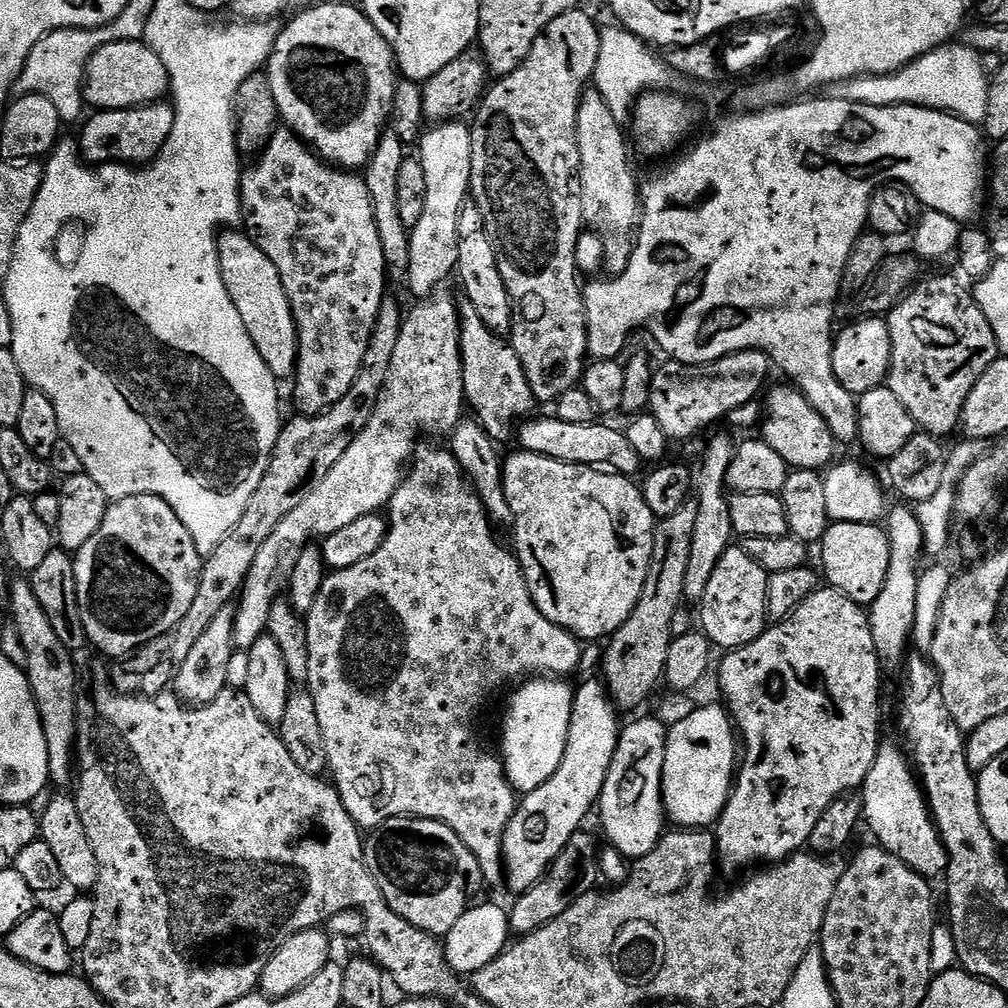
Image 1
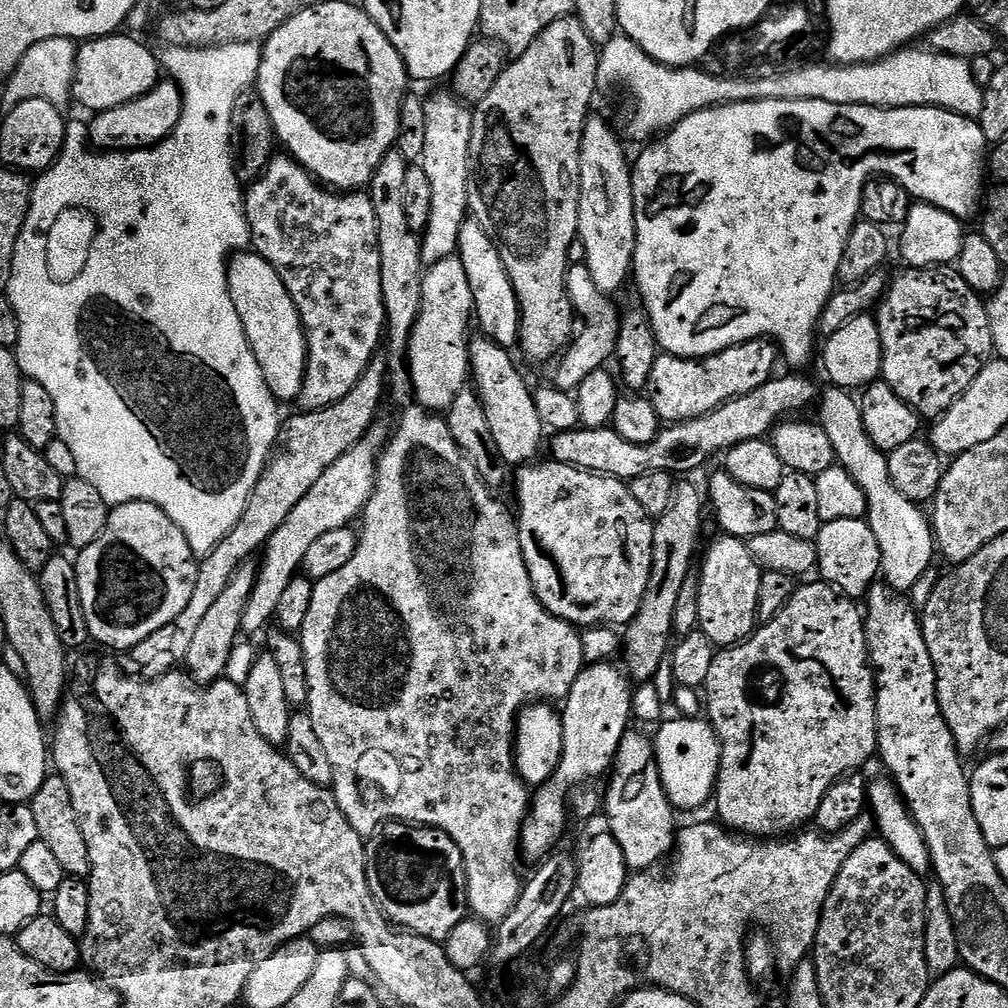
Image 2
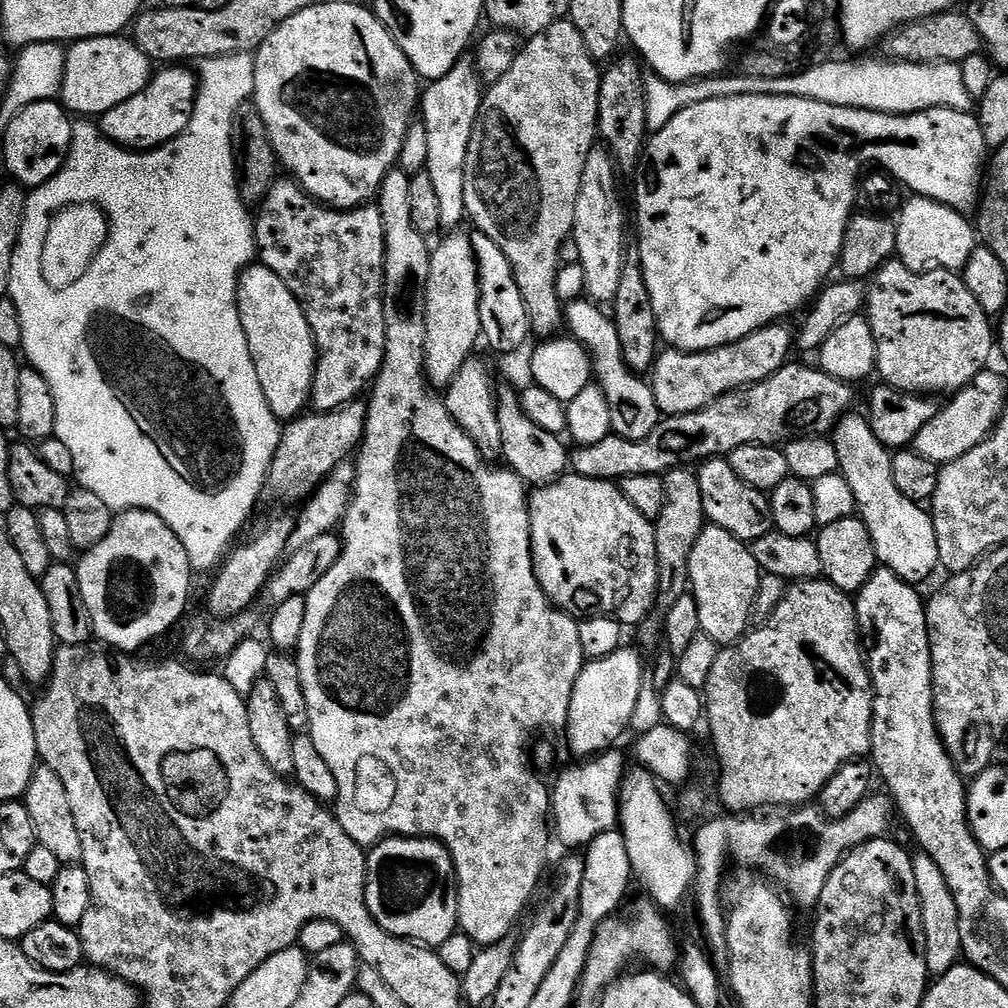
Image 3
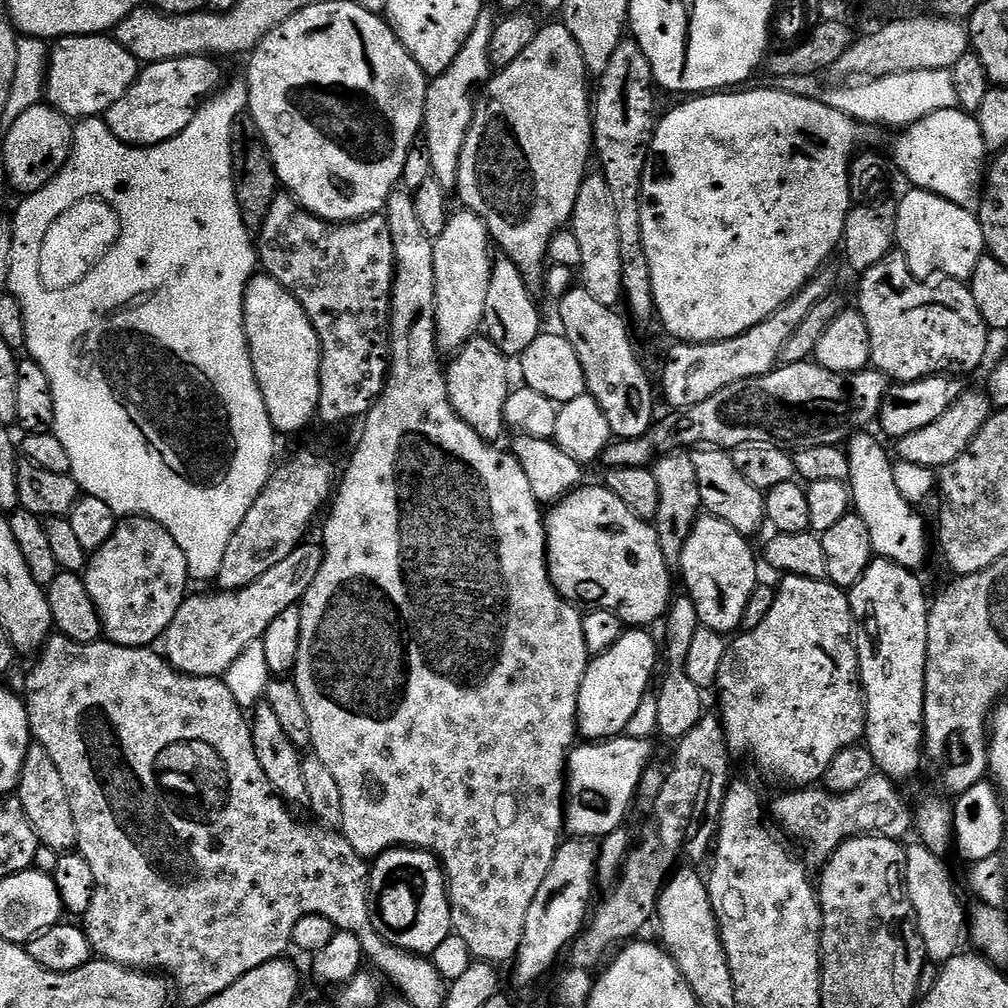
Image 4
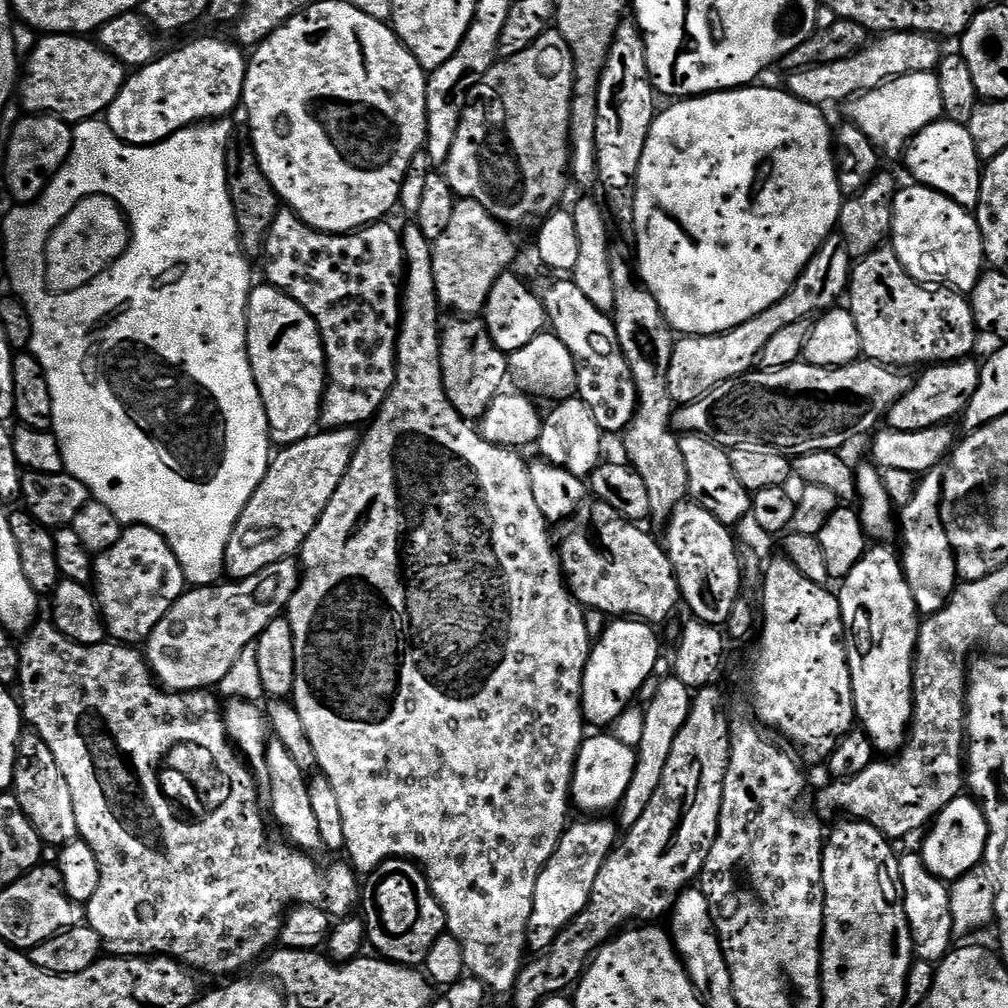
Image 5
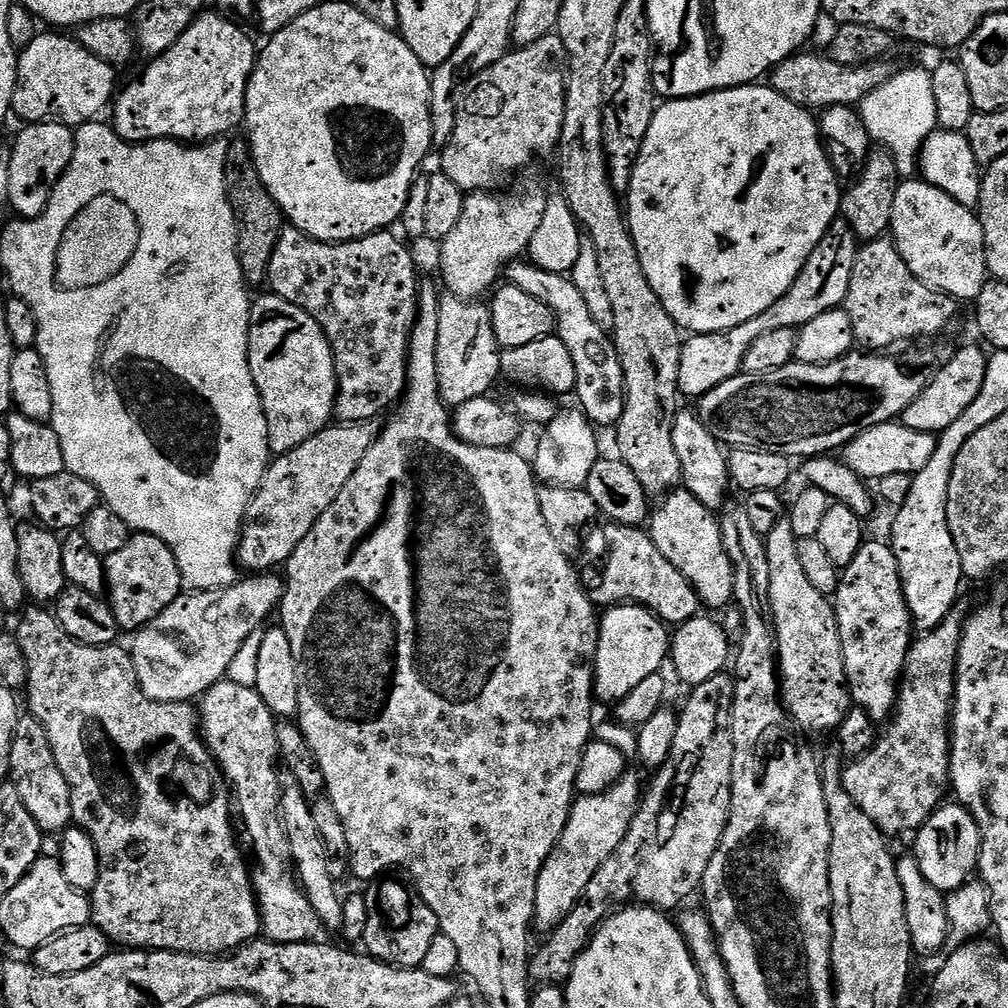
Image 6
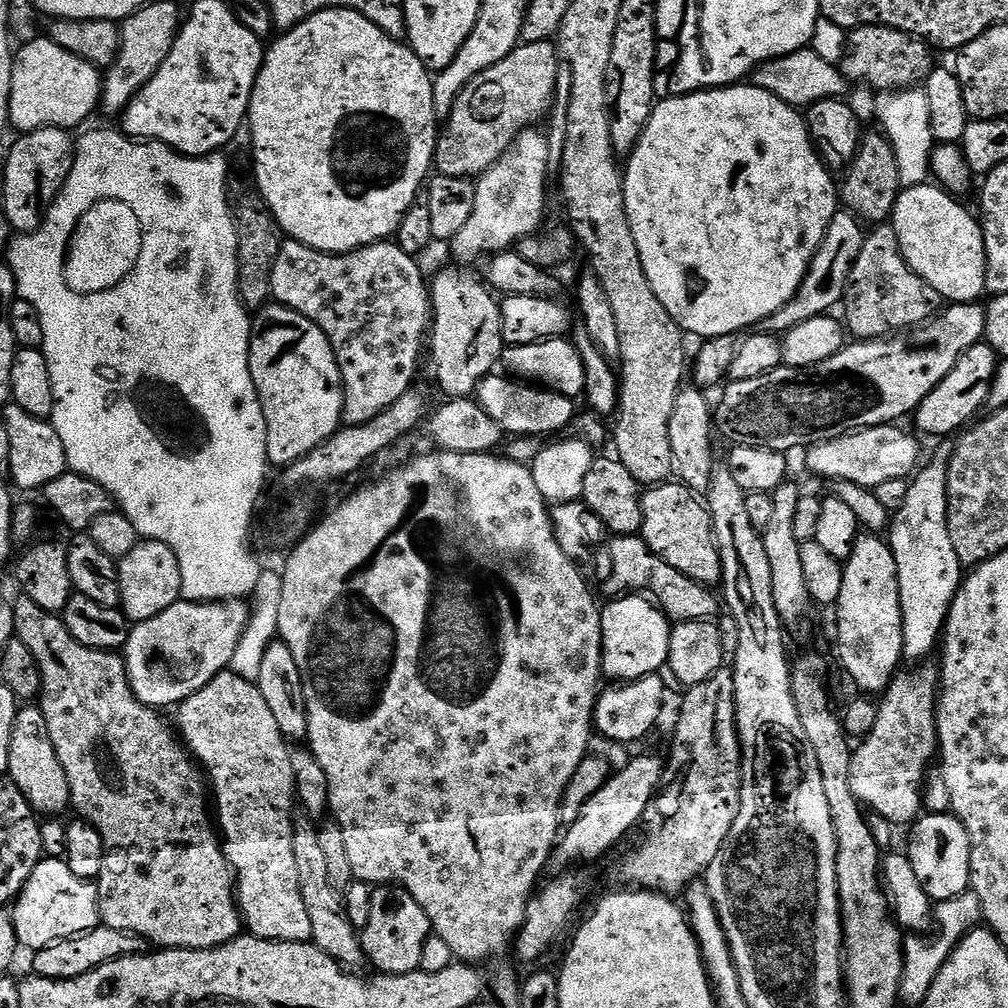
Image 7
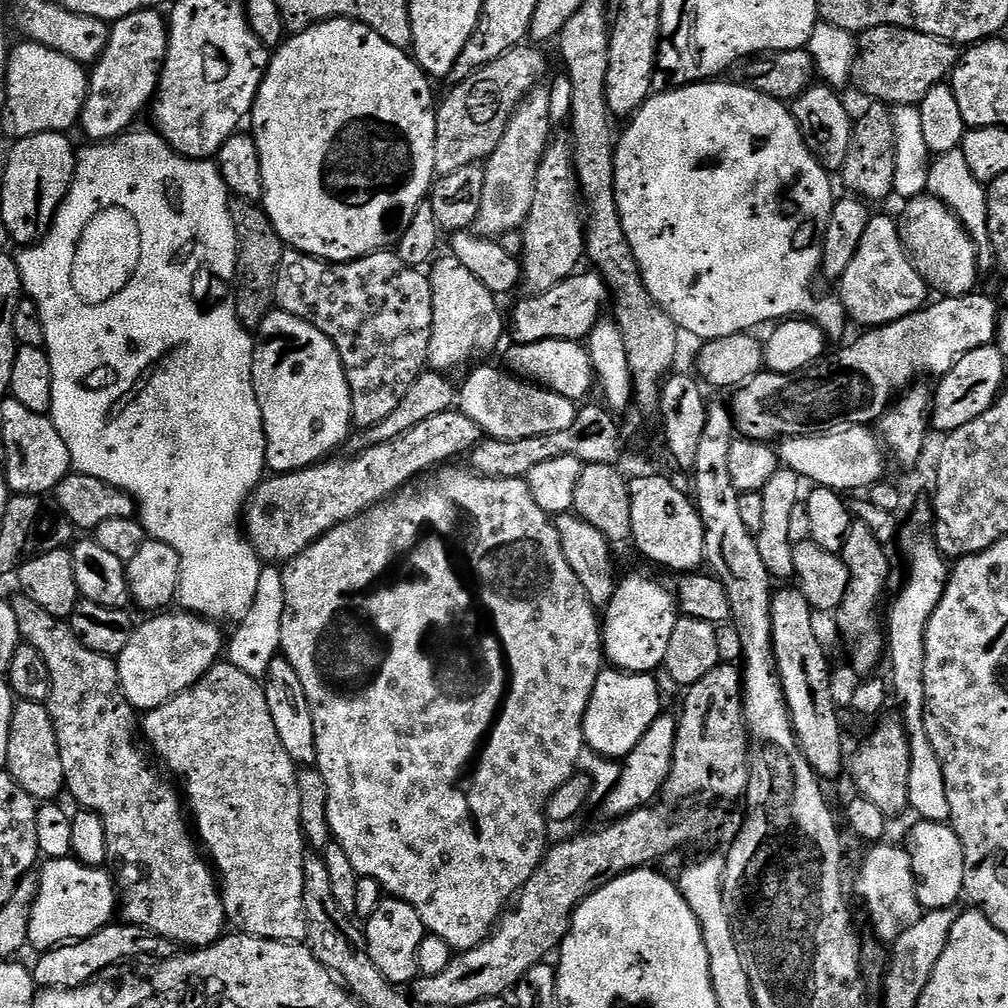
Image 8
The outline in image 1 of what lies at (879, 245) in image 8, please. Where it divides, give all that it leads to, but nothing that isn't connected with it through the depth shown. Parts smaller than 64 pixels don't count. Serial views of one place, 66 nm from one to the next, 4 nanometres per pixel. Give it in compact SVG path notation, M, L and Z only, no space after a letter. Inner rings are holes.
M932 276L929 280L924 278L892 307L892 311L887 313L886 319L892 339L892 357L890 358L886 386L896 395L898 402L902 402L902 406L906 406L910 418L914 418L916 427L921 433L928 433L929 436L935 438L943 438L942 436L948 436L952 431L957 431L960 428L960 415L966 406L966 398L970 398L970 390L974 390L978 378L982 378L984 371L998 359L998 345L994 338L994 330L990 330L990 322L986 322L986 314L982 314L975 295L969 289L967 292L952 276Z

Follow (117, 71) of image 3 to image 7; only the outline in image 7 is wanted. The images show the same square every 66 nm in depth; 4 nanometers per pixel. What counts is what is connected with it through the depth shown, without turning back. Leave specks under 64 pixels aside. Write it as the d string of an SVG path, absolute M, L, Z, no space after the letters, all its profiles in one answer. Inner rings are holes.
M37 38L29 40L23 45L24 48L15 53L12 61L12 77L10 78L10 106L8 107L8 122L13 129L17 128L17 133L37 132L40 128L62 128L65 130L73 130L79 124L84 124L91 118L100 108L100 93L104 90L104 82L102 79L101 69L96 68L90 62L86 62L86 58L78 58L78 54L70 54L70 50L62 50L62 46L58 46L58 42L47 38Z

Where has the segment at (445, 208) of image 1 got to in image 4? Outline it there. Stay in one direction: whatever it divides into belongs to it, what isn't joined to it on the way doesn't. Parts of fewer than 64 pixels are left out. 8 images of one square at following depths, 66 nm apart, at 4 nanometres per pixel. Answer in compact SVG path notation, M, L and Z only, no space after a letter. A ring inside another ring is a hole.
M485 10L480 13L478 22L474 22L474 30L470 30L466 42L462 42L462 50L458 50L458 58L454 58L451 66L428 85L422 142L430 150L431 179L437 180L445 190L456 187L462 146L466 142L466 134L472 128L474 97L481 86L487 85L494 72L492 56L488 50L497 17L491 16L490 12ZM476 87L478 87L477 92ZM472 95L474 95L473 100Z

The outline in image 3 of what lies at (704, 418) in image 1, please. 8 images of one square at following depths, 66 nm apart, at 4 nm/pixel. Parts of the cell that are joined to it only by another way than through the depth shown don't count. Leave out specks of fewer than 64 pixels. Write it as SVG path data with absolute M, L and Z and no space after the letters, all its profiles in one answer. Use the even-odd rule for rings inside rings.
M784 322L767 324L733 344L723 344L721 348L711 348L705 352L681 352L674 347L664 350L668 352L661 351L650 369L654 402L658 402L661 413L677 416L697 412L722 394L773 376L779 368L789 363L791 356L788 355L794 352L794 332L786 325Z

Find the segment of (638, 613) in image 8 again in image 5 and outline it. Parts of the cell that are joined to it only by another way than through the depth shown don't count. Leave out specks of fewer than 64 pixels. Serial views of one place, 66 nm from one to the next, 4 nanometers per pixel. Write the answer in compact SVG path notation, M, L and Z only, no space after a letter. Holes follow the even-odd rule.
M616 618L609 624L612 625L598 636L588 655L580 699L585 721L597 724L600 730L612 726L624 711L633 707L632 699L639 697L645 682L653 679L662 645L661 637L656 637L657 629L639 618Z

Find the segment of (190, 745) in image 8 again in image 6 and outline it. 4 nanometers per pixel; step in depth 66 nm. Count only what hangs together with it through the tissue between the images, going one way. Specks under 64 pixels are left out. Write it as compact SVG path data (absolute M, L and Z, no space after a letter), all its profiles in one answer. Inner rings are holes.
M225 678L204 693L198 704L198 720L202 725L204 742L216 763L220 765L225 781L230 785L230 796L234 801L234 812L238 817L243 839L246 844L248 839L249 846L256 851L256 864L254 860L251 877L256 903L260 906L260 926L263 935L276 944L313 943L319 937L316 935L322 932L322 925L318 914L314 914L314 906L310 906L310 902L304 897L304 890L290 867L288 839L280 821L281 773L276 772L276 767L281 767L282 759L276 737L277 717L273 716L266 702L262 702L255 688L243 688Z

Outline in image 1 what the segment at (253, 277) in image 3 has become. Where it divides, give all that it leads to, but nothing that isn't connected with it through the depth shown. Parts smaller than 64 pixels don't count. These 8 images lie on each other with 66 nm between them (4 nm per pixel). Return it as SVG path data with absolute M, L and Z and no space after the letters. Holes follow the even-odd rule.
M221 231L216 245L222 270L222 282L226 282L230 302L238 306L242 326L246 326L246 334L250 334L270 374L274 374L277 381L284 382L287 376L289 379L296 371L297 342L296 319L292 316L290 302L282 286L282 278L278 278L278 270L274 270L274 262L270 262L270 258L262 254L262 250L252 241L247 231Z

